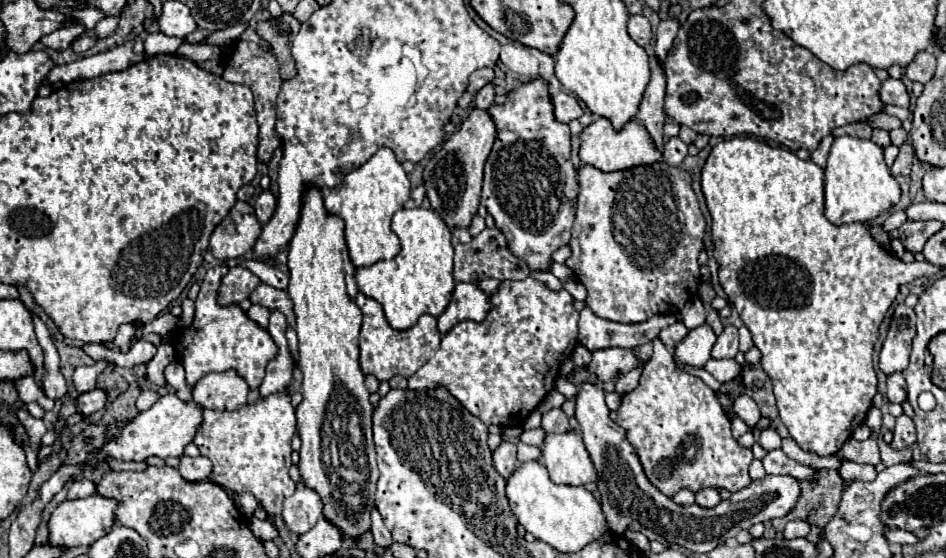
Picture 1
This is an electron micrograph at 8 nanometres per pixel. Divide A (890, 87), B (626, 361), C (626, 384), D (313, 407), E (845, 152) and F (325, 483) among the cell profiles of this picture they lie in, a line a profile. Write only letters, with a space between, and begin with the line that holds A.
A
B
C
D F
E

